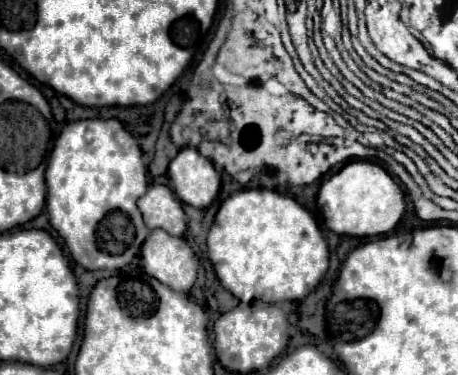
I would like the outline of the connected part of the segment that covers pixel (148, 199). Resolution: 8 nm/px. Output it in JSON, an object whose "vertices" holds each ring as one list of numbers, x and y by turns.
{"vertices":[[150,185,148,191,138,199,140,213,148,229,164,229,170,235,184,235,186,215,176,195,166,185]]}

